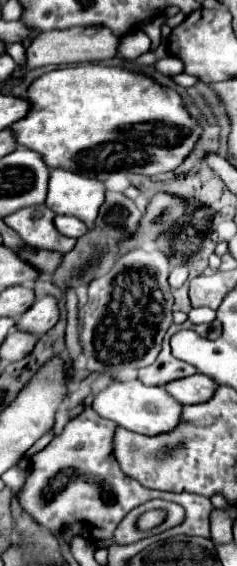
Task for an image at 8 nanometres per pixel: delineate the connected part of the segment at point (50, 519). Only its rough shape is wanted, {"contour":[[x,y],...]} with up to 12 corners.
{"contour":[[85,408],[17,492],[63,542],[111,538],[153,498],[185,508],[167,536],[211,538],[213,504],[143,488],[113,456],[117,424]]}

